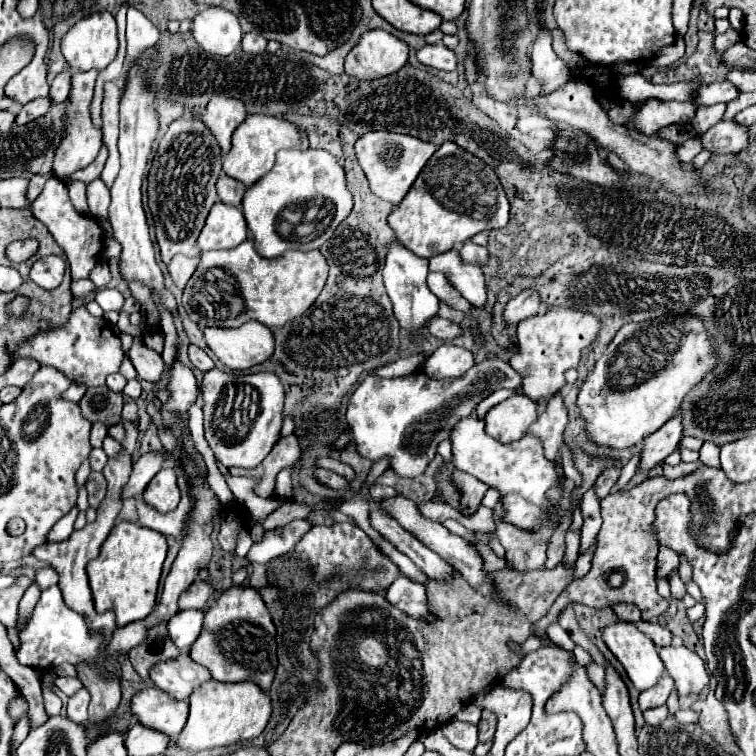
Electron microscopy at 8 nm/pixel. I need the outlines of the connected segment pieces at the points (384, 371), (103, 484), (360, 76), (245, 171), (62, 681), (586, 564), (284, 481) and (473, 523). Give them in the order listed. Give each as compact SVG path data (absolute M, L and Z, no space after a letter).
M413 354L407 358L399 358L387 366L381 366L375 370L377 376L383 378L397 378L397 376L407 376L411 372L415 372L415 364L419 364L419 360L425 360L425 354Z
M91 472L89 480L87 480L87 490L89 490L89 504L93 508L97 508L101 504L101 500L105 498L107 492L107 480L101 472Z
M385 30L363 32L345 58L345 74L357 80L375 80L407 64L409 46Z
M251 114L233 132L233 146L227 152L227 156L223 158L223 172L235 180L241 180L245 186L251 186L273 168L275 154L279 150L283 150L283 148L305 148L305 146L307 146L307 138L305 138L303 130L297 128L295 124L279 120L275 116Z
M57 676L53 684L55 684L63 694L67 694L67 696L73 696L79 688L83 688L81 680L79 680L79 678L71 678L71 676Z
M593 544L591 548L587 548L585 550L585 554L581 554L579 556L579 560L577 560L577 568L575 568L575 578L581 578L583 574L587 574L589 572L589 568L591 568L591 558L593 558L593 554L595 554L595 546L597 544Z
M287 468L279 474L279 482L275 484L275 496L281 500L291 496L291 468Z
M481 507L473 515L473 518L467 518L469 522L469 528L475 528L475 530L493 530L495 526L495 519L491 509Z

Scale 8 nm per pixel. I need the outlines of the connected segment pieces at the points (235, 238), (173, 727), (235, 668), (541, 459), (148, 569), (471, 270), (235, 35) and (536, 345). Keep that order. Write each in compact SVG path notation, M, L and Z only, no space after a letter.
M215 202L199 234L199 250L227 250L247 238L247 222L239 208Z
M145 688L131 698L131 712L139 724L177 738L187 722L187 702L175 700L159 688Z
M231 586L227 590L221 590L217 598L209 600L209 608L205 610L201 634L189 648L189 656L193 662L205 666L209 670L211 678L215 678L219 682L253 682L263 692L269 692L271 682L275 678L275 668L277 668L275 650L277 650L275 626L271 622L269 610L265 608L259 592L251 586Z
M473 414L461 418L453 426L451 446L455 468L479 478L487 486L497 488L501 496L507 496L503 498L507 510L505 520L523 530L535 530L541 524L541 520L547 516L545 492L547 488L557 484L557 474L553 470L553 462L543 456L541 442L535 436L523 436L517 442L501 444L499 440L485 434L485 422Z
M131 522L115 524L107 540L103 542L99 556L87 564L87 576L93 592L95 610L115 612L117 626L125 626L129 622L147 618L155 606L165 556L167 542L163 534Z
M449 250L435 258L429 258L429 270L441 272L451 282L451 286L473 306L485 308L487 292L485 292L485 278L479 266L469 264L461 258L457 250Z
M203 6L193 18L191 34L205 52L227 56L241 44L243 30L233 12L219 6Z
M551 308L549 312L537 314L531 320L523 320L523 324L517 326L519 346L511 356L511 366L525 374L523 392L533 402L539 402L541 398L549 400L563 388L567 388L567 382L563 378L565 370L578 367L581 350L595 340L597 330L599 320L595 316L565 308Z

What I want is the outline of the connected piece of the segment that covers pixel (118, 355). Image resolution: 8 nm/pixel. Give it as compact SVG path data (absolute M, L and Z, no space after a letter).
M79 306L71 312L67 324L39 328L39 332L13 350L15 360L31 358L39 362L39 366L51 366L63 372L73 384L83 386L103 386L105 378L119 370L123 362L123 348L119 336L113 334L111 324L105 318L95 318L87 312L85 306Z

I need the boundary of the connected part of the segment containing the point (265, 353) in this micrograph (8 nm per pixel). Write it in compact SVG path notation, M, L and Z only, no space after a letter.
M249 322L239 328L203 328L209 350L231 370L247 370L273 354L273 334L265 324Z

